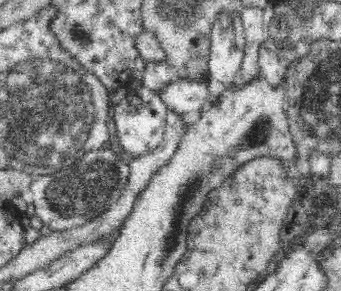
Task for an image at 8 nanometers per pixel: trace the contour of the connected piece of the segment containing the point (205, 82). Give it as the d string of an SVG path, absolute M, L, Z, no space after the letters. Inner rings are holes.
M202 74L199 78L182 78L171 81L160 93L160 98L166 106L177 113L192 117L200 113L208 103L212 102L212 83L209 74Z

